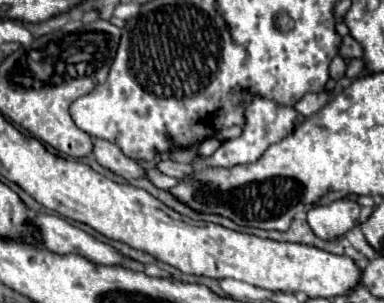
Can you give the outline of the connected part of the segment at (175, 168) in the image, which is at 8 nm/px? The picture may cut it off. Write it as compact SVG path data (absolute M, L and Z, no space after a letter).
M162 160L158 162L158 170L166 176L172 176L172 178L186 178L188 174L194 172L194 166L190 164L180 164L180 162L174 162L174 160Z

